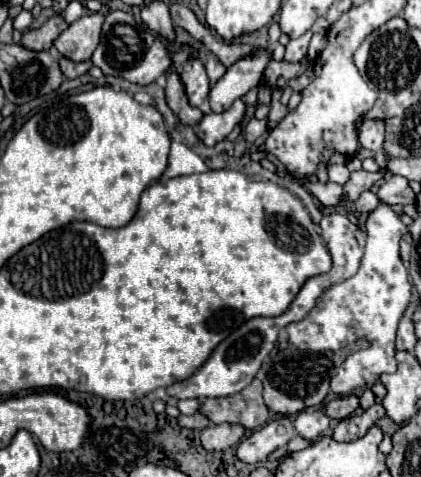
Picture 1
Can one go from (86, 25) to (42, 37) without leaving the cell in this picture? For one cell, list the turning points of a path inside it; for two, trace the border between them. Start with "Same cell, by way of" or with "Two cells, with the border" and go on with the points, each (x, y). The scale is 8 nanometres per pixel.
Two cells, with the border (53, 49), (54, 41), (69, 27), (69, 24)

